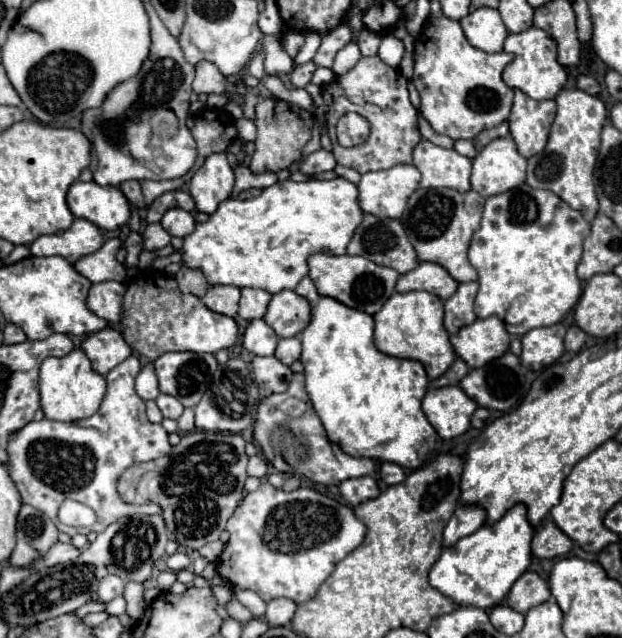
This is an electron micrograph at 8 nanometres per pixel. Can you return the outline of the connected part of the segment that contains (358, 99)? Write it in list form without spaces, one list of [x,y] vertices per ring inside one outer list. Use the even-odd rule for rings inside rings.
[[[378,55],[360,57],[348,73],[338,75],[332,83],[322,87],[322,97],[326,103],[328,135],[334,145],[332,153],[340,165],[356,169],[358,173],[368,173],[388,169],[398,163],[412,163],[412,151],[422,137],[418,133],[416,111],[408,97],[408,81],[398,69],[384,65]],[[348,111],[362,115],[370,123],[370,137],[358,147],[344,149],[336,141],[336,121]]]

